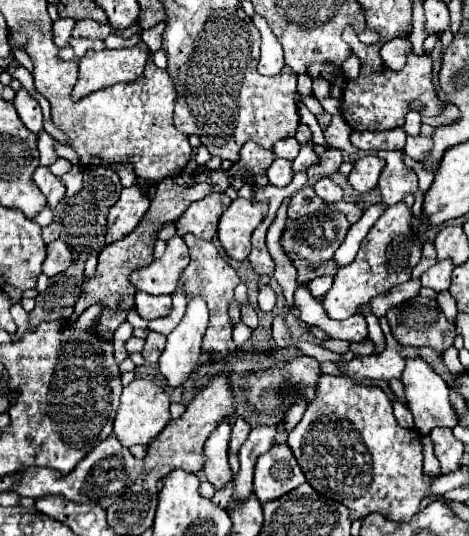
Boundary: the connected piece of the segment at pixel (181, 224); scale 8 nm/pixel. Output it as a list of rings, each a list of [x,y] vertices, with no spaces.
[[[209,193],[207,197],[189,205],[189,209],[173,223],[159,231],[161,241],[169,241],[173,235],[193,233],[199,239],[213,239],[217,233],[217,221],[221,213],[231,205],[231,199],[225,193]]]

